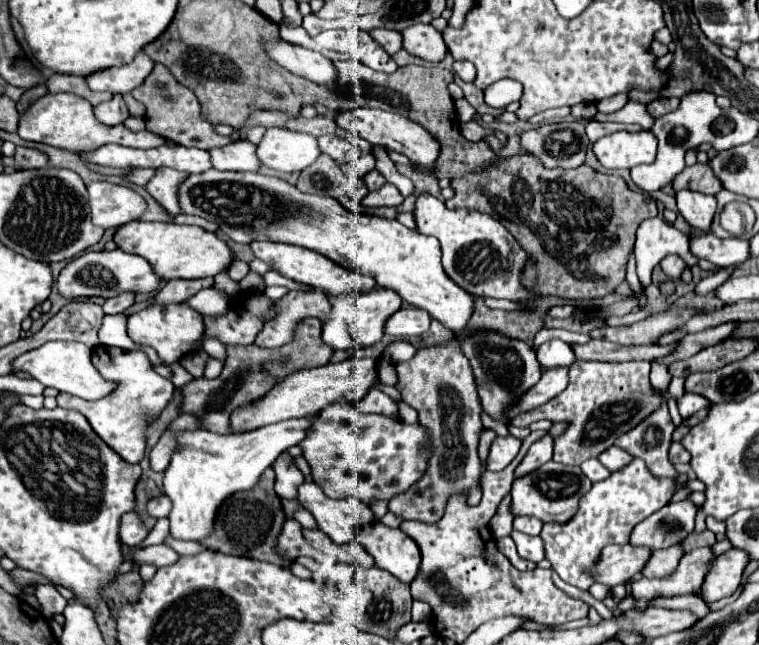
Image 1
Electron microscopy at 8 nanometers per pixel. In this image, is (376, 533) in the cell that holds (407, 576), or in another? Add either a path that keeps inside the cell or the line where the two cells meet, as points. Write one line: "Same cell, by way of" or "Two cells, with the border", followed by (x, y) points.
Same cell, by way of (406, 576), (391, 536)

